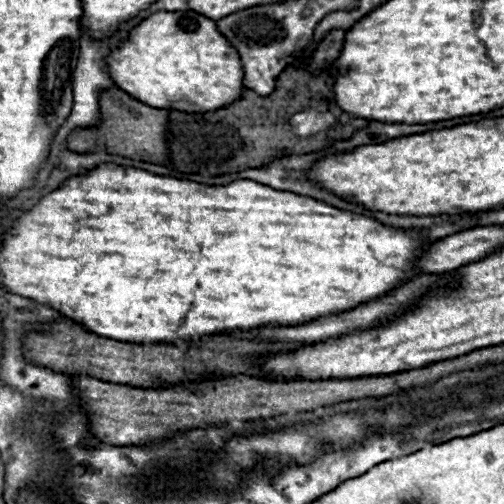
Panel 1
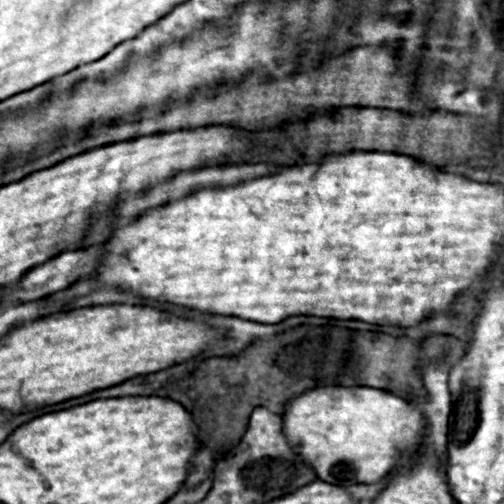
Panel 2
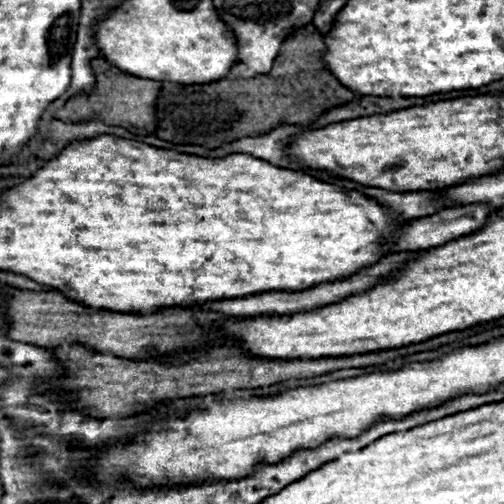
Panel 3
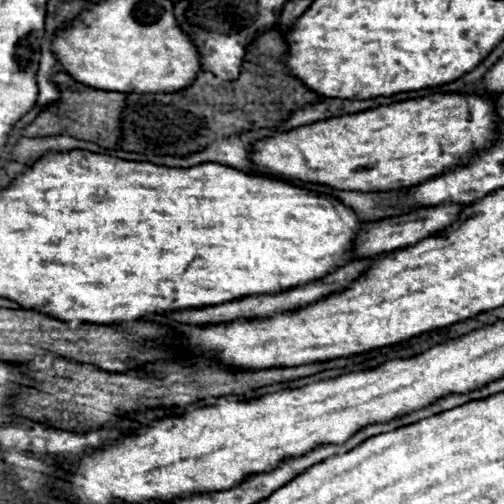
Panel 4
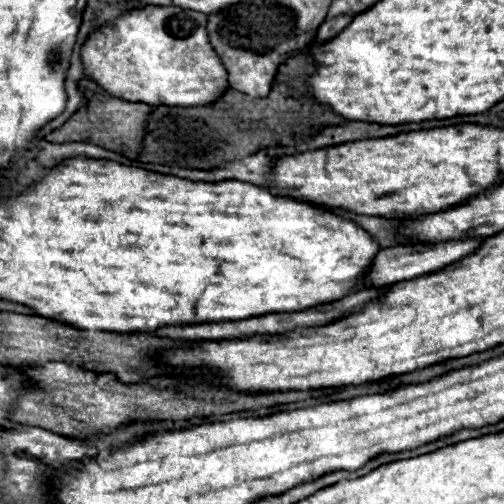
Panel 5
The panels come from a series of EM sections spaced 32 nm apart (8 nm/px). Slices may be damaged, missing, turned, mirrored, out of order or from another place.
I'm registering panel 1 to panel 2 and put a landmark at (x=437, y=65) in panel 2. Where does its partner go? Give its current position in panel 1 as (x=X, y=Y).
(x=47, y=417)

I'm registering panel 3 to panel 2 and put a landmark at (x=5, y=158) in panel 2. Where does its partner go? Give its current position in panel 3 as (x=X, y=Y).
(x=489, y=346)

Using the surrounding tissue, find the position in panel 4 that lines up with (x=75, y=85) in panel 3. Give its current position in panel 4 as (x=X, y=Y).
(x=44, y=102)

